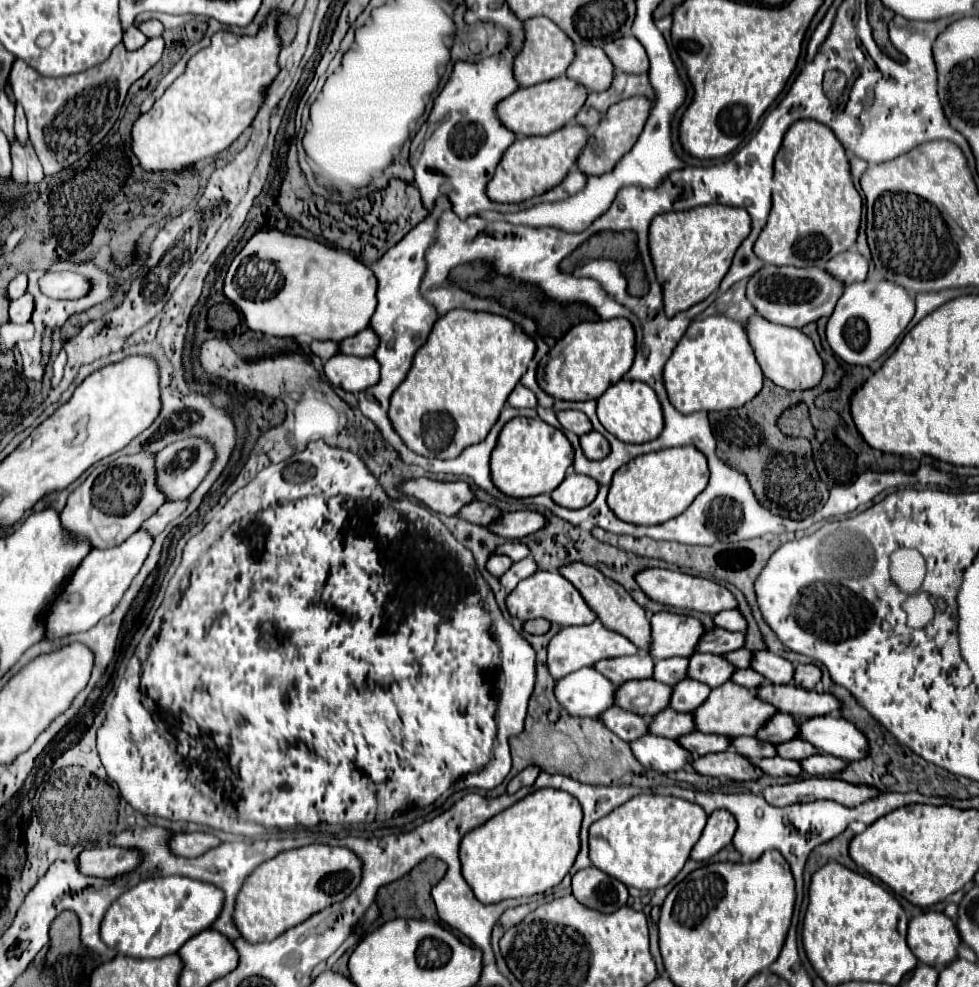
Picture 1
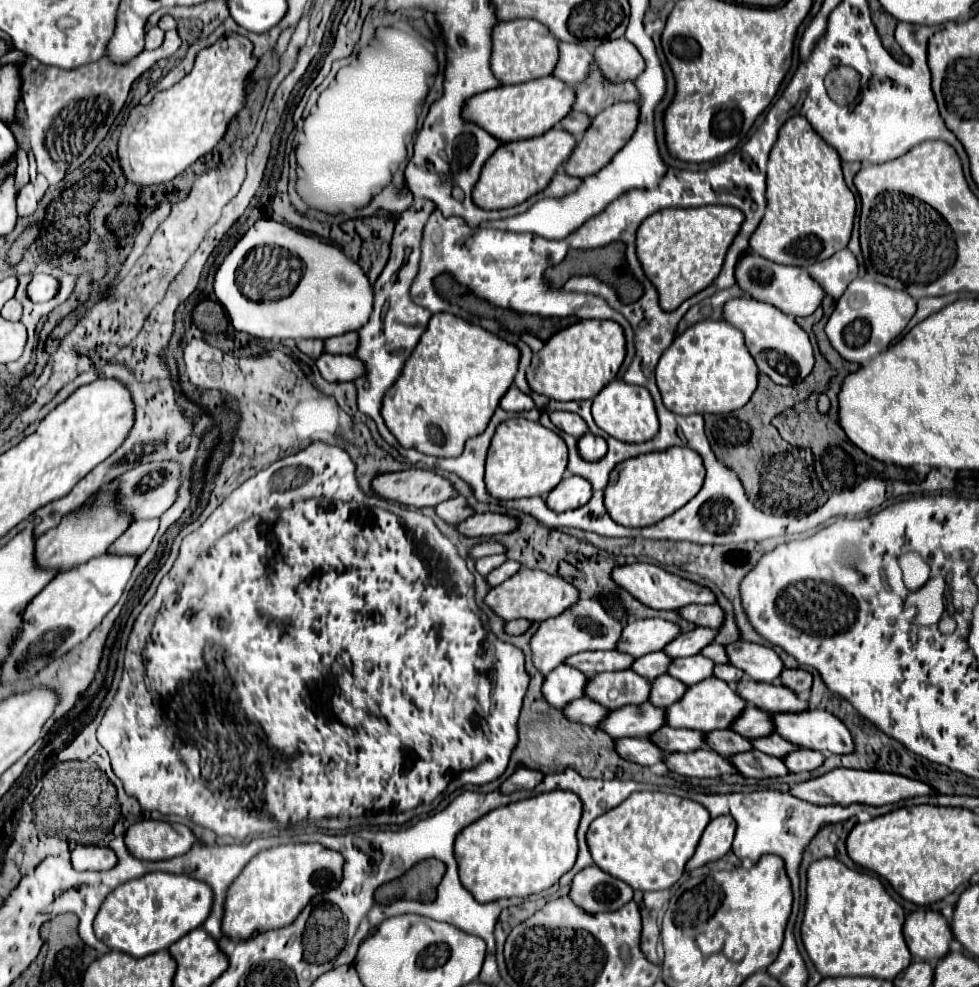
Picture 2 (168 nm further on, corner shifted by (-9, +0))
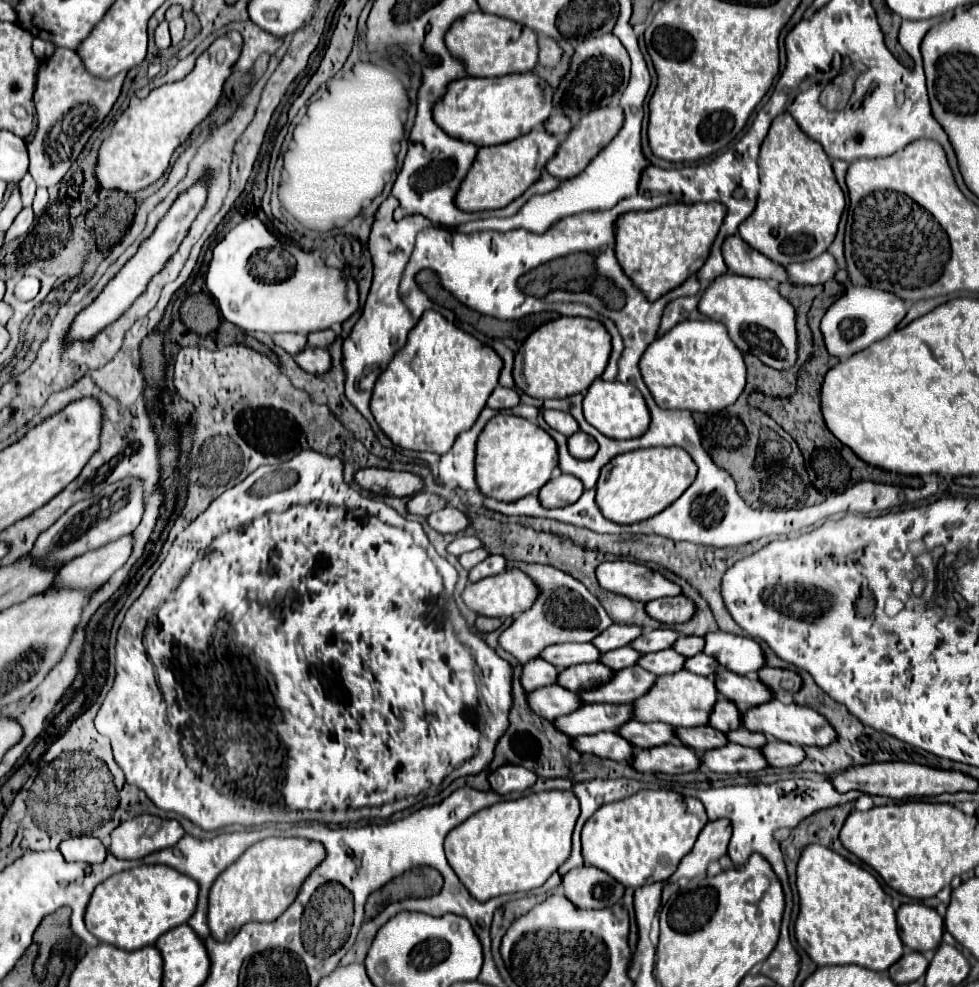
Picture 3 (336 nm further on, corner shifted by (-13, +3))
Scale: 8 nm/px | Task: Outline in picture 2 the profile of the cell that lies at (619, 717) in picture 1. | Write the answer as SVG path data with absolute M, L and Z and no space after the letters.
M577 699L573 703L569 703L563 711L567 715L567 719L575 721L575 723L583 723L583 725L599 725L603 723L603 715L607 715L607 707L595 703L593 699Z

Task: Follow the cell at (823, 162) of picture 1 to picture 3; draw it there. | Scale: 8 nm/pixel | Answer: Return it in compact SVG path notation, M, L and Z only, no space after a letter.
M779 114L773 122L771 128L761 144L759 152L759 194L757 194L757 206L755 212L739 226L739 236L757 252L773 260L775 264L787 266L793 262L807 262L813 260L815 256L823 254L829 244L833 242L837 234L837 224L841 220L843 208L845 208L845 196L833 176L831 160L827 158L825 150L805 136L797 122L791 118L791 114Z

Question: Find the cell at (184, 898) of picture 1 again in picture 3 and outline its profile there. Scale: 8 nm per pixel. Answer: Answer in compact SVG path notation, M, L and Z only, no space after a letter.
M137 866L127 872L119 872L115 876L109 876L103 884L97 884L95 892L91 894L91 900L87 904L85 912L85 924L91 934L97 936L99 942L113 944L121 950L139 950L143 946L155 944L155 940L165 934L167 930L185 924L189 916L195 912L197 906L197 882L189 876L177 872L171 866Z

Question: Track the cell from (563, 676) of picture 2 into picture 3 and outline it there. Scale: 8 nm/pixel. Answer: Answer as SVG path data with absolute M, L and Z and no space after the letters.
M541 658L529 660L527 664L523 664L523 672L521 672L521 684L527 692L541 688L541 686L549 686L557 682L557 674L559 670L553 664L547 664Z

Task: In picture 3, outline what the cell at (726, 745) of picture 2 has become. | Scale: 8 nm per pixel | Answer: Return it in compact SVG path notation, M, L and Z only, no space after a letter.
M699 726L699 728L675 728L675 738L687 746L693 748L695 752L703 754L705 750L711 748L719 748L723 744L727 744L727 738L723 732L717 732L711 726Z

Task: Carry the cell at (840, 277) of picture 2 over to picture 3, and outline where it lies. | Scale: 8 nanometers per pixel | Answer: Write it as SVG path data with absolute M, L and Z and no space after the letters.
M823 252L823 256L817 256L815 260L803 262L803 264L789 264L785 266L785 272L789 276L789 282L793 286L801 286L801 284L825 284L829 280L833 280L833 274L837 270L835 258L827 252Z

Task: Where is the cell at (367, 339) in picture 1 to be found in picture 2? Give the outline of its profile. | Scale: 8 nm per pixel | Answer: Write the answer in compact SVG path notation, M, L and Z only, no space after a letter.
M345 333L339 337L331 337L325 341L327 353L337 355L355 355L355 347L359 347L359 333Z

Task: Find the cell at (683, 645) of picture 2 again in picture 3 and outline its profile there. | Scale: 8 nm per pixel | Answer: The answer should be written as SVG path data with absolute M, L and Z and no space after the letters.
M659 628L659 630L651 630L645 632L643 636L639 636L639 640L633 640L629 646L635 648L637 652L657 652L657 650L665 650L671 648L671 644L679 638L679 634L671 628Z

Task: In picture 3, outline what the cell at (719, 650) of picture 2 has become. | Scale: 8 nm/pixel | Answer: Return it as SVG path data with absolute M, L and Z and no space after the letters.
M681 636L675 642L675 652L679 652L681 656L695 656L703 650L703 640L699 636Z

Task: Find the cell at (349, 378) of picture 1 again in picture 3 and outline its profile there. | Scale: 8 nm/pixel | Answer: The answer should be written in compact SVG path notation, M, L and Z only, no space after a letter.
M309 346L303 352L295 354L293 358L299 364L299 368L303 368L305 372L311 372L311 374L321 374L331 368L331 358L325 348L311 348Z

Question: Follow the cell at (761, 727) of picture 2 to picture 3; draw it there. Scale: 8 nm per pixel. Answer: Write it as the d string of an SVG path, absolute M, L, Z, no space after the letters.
M719 696L719 700L715 702L715 708L711 710L709 724L711 724L711 728L727 734L729 730L739 728L739 724L741 724L741 712L739 712L739 708L733 702L729 702L727 698Z

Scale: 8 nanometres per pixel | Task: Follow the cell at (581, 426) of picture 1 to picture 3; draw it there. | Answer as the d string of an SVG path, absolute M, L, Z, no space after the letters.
M543 410L543 418L553 430L561 432L563 436L571 436L579 430L575 418L567 412L561 412L561 410Z

